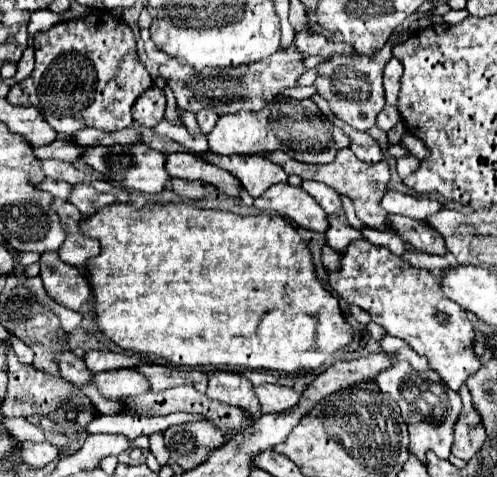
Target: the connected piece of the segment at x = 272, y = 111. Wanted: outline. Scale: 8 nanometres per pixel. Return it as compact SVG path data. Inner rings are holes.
M308 98L308 100L292 100L290 104L286 102L266 104L266 108L262 108L260 112L236 112L220 116L214 130L208 136L208 144L214 154L246 156L282 150L288 152L298 162L326 164L334 160L338 150L350 148L350 138L340 128L336 128Z

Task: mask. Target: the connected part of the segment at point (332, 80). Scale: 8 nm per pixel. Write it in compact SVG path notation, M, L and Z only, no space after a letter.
M386 44L382 48L382 52L378 52L376 56L334 54L328 62L324 62L316 68L318 78L316 78L314 86L330 102L332 112L340 120L344 120L346 124L350 124L352 128L356 128L360 132L366 132L376 124L376 116L384 108L382 70L390 58L392 58L392 46L390 44Z

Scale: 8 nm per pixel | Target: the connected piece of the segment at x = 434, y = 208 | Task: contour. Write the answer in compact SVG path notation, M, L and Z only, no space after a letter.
M388 190L386 196L382 198L382 208L388 214L400 214L400 216L426 220L432 214L440 212L442 204L428 196L408 196L408 194L402 194L396 190Z

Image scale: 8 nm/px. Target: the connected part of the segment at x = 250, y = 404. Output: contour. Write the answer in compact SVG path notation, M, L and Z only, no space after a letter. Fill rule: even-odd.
M214 372L208 378L208 398L226 402L230 406L242 408L248 416L258 418L262 412L258 408L258 398L254 396L252 382L240 372Z

